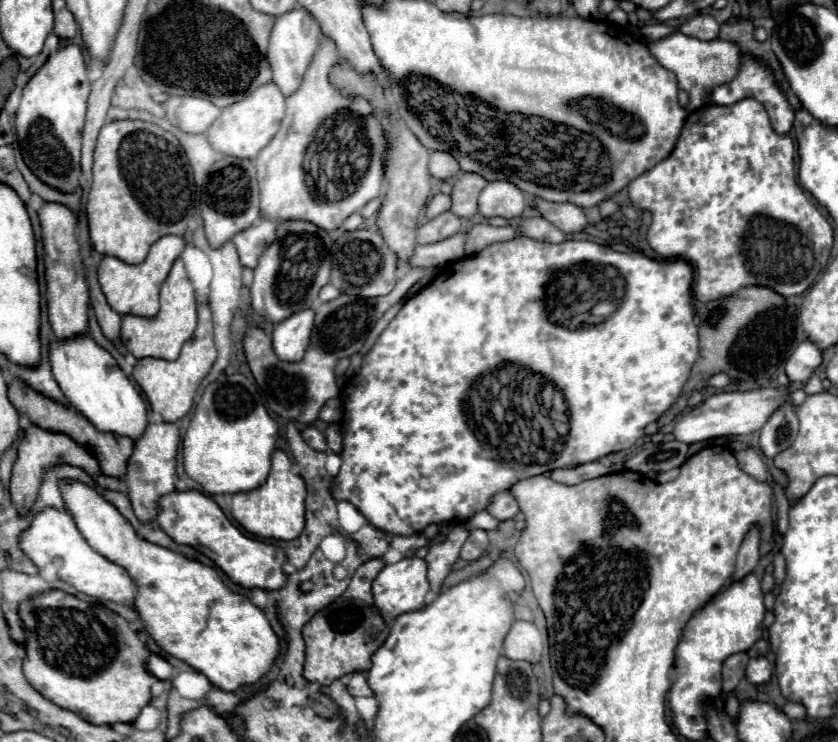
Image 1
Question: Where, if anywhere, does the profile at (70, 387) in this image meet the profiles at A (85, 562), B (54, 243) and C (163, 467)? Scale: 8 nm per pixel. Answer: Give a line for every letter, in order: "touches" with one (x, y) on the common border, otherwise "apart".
A: apart
B: touches (71, 335)
C: touches (142, 431)

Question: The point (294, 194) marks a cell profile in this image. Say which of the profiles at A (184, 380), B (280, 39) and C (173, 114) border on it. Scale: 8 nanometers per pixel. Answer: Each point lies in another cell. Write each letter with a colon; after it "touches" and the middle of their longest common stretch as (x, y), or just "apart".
A: apart
B: touches (307, 66)
C: apart

